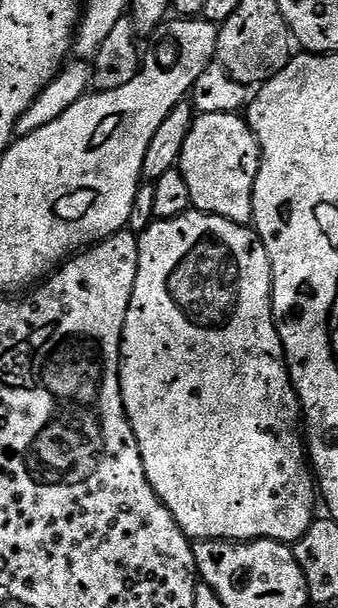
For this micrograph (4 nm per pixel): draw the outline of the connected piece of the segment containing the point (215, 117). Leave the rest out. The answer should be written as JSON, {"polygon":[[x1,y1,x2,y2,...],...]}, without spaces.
{"polygon":[[236,112,194,116,187,143,183,143,179,168,183,179,187,179,191,206,196,212,252,226,253,192,260,166,261,145,244,116]]}

